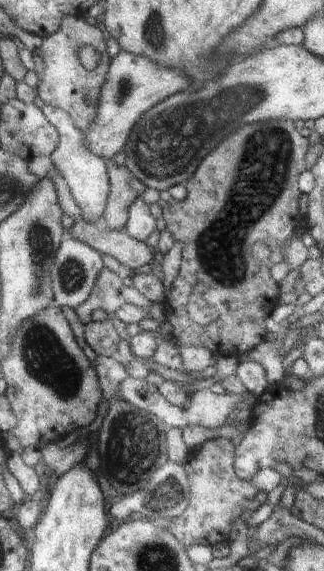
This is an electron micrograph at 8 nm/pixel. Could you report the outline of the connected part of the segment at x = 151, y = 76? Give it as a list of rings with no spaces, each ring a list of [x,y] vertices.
[[[121,50],[110,62],[105,81],[101,85],[95,125],[83,133],[89,151],[93,151],[105,161],[114,157],[129,144],[131,131],[143,115],[169,95],[190,89],[191,85],[190,79],[181,68],[162,66],[147,56]]]

